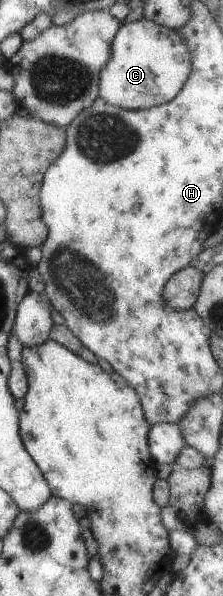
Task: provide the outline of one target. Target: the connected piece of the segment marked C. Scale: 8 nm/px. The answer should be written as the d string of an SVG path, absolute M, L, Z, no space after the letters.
M147 20L122 22L110 44L110 57L102 66L98 96L125 110L143 110L170 101L182 89L191 72L187 45L177 30Z

